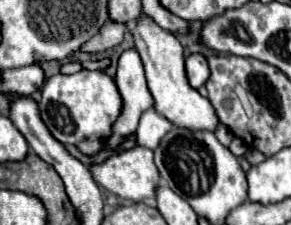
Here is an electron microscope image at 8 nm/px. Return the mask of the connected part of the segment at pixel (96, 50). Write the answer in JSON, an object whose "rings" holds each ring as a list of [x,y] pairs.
{"rings":[[[106,22],[100,32],[96,36],[92,36],[82,48],[80,52],[88,52],[88,54],[102,54],[114,46],[118,46],[124,38],[124,30],[126,26],[124,24],[118,24],[118,22]]]}

